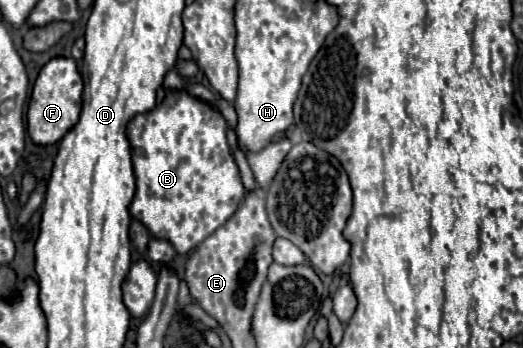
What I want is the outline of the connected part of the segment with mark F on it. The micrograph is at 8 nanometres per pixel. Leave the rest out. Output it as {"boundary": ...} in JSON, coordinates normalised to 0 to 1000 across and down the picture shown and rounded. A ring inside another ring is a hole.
{"boundary":[[[101,167],[82,190],[63,241],[52,316],[52,379],[71,420],[98,420],[117,408],[120,391],[147,356],[155,322],[155,264],[159,230],[140,167]]]}

